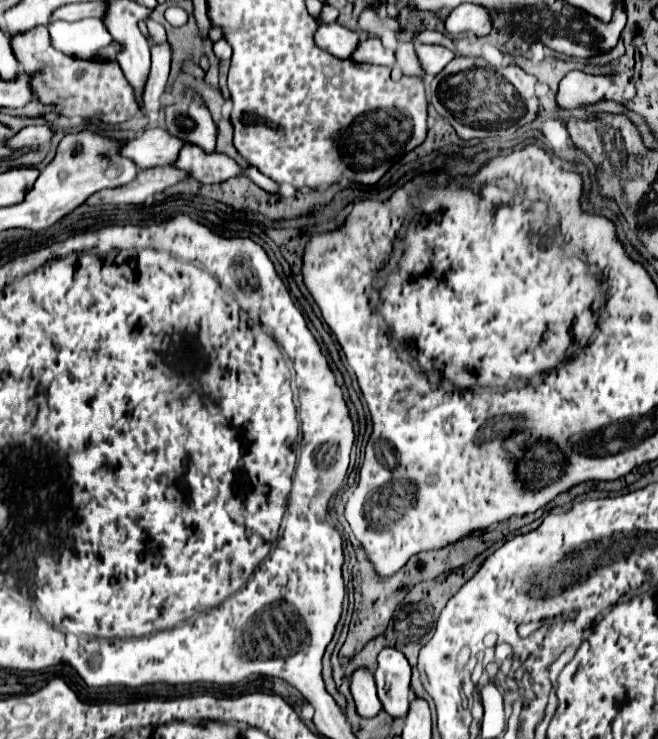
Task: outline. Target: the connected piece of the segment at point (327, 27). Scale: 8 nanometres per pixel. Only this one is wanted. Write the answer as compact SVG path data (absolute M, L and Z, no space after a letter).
M334 22L334 24L320 24L318 32L314 34L314 40L318 48L330 52L336 58L350 58L350 54L358 46L360 36Z

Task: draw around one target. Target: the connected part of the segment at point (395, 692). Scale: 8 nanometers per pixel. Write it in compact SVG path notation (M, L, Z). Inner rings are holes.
M382 648L374 678L384 710L394 718L404 718L410 708L410 664L406 656L396 648Z

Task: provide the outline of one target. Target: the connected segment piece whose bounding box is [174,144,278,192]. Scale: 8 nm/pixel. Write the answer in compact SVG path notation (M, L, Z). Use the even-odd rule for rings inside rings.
M186 144L180 150L180 156L174 166L180 170L188 170L190 176L202 184L224 182L232 176L246 176L266 192L278 192L278 184L268 176L264 176L262 172L258 172L258 168L254 166L242 168L236 160L232 160L224 152L202 152L202 148L192 144Z

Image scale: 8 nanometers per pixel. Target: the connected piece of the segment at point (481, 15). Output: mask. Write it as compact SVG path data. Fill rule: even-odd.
M460 4L446 18L448 36L458 36L464 32L486 36L490 30L492 30L490 14L486 12L486 8L476 6L476 4Z

